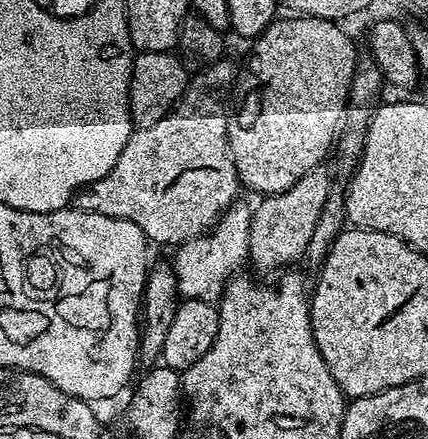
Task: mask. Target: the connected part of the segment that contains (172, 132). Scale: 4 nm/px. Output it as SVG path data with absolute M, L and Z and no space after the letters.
M221 58L215 64L199 70L201 72L197 76L195 73L189 79L188 88L180 101L166 114L166 118L154 122L154 126L136 128L126 142L122 154L118 154L114 170L98 178L98 182L83 189L75 197L74 204L79 211L97 212L110 218L134 222L134 226L138 226L138 230L142 230L151 243L153 240L156 244L172 244L171 246L197 240L199 236L211 233L221 223L220 215L224 211L225 215L237 203L236 191L241 191L242 188L228 145L230 108L228 112L224 105L228 100L228 91L231 88L233 91L234 81L237 79L236 68L228 58Z

